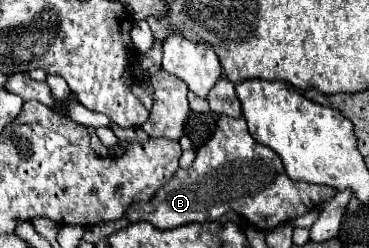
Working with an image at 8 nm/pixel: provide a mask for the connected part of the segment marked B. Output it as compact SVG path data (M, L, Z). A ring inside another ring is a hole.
M220 116L218 130L198 152L188 170L180 168L156 196L148 202L132 204L128 208L128 222L146 220L160 230L172 230L192 222L220 220L222 214L230 210L244 216L256 228L268 232L282 222L290 222L306 212L310 212L324 198L336 196L336 190L314 186L306 182L290 180L284 172L278 154L262 144L258 144L248 128L246 120Z

